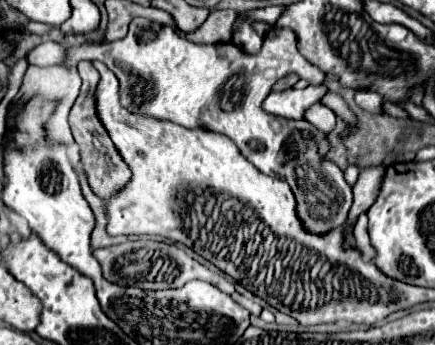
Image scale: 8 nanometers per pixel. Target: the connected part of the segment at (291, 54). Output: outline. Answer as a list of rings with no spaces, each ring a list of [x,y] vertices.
[[[134,18],[130,22],[130,30],[122,40],[108,42],[106,46],[88,46],[86,60],[104,62],[120,80],[120,104],[134,114],[146,114],[156,120],[166,120],[184,128],[204,128],[212,132],[220,132],[228,136],[244,158],[248,158],[260,172],[286,180],[292,186],[292,192],[298,202],[298,216],[310,232],[326,232],[334,226],[340,226],[352,204],[352,190],[344,178],[344,172],[338,164],[320,156],[320,142],[328,138],[328,134],[314,128],[308,120],[286,120],[274,114],[268,114],[262,104],[272,92],[272,86],[288,76],[298,74],[308,82],[324,82],[326,74],[306,62],[306,58],[296,50],[296,34],[290,28],[272,28],[264,38],[262,54],[250,56],[242,54],[234,44],[192,44],[168,28],[154,24],[146,18]]]

